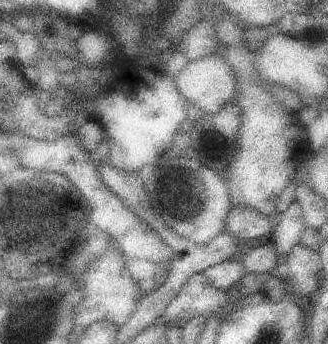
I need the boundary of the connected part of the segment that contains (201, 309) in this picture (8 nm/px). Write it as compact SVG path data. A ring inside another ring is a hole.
M198 273L198 275L190 277L190 279L182 285L182 289L178 291L176 299L172 299L172 301L168 303L168 307L166 307L164 315L162 315L162 321L168 325L168 323L174 323L176 319L184 319L184 321L194 319L194 317L204 317L204 319L206 319L210 313L216 313L216 311L220 311L220 309L226 311L230 305L236 303L236 299L242 299L242 301L258 299L258 297L262 297L262 291L264 291L264 283L266 283L266 279L268 279L268 275L246 273L246 275L240 279L240 283L238 283L238 289L240 289L240 291L238 291L238 297L230 297L230 295L226 295L224 291L216 289L214 285L210 285L210 281L206 279L204 273Z

